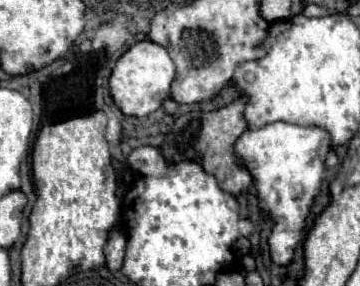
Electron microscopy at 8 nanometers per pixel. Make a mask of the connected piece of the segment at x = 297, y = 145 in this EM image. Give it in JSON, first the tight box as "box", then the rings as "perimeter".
{"box":[233,123,331,267],"perimeter":[[[269,123],[261,129],[247,129],[233,145],[239,167],[247,169],[255,179],[261,215],[275,221],[269,235],[269,249],[271,261],[281,267],[293,261],[295,247],[303,239],[307,217],[327,177],[325,157],[329,153],[329,143],[331,137],[319,127]]]}

